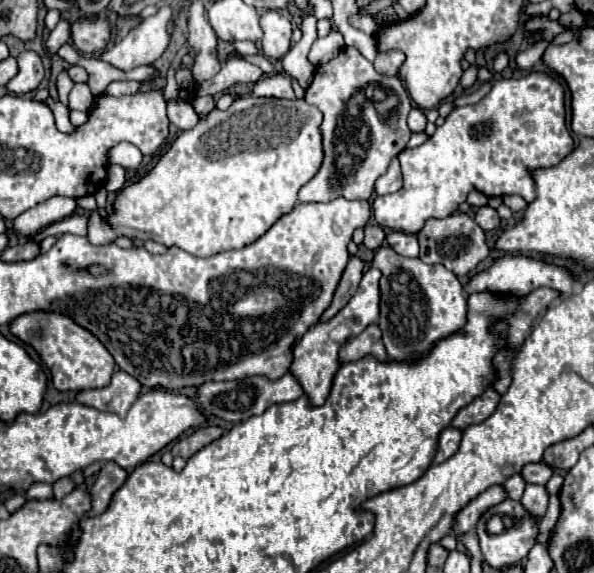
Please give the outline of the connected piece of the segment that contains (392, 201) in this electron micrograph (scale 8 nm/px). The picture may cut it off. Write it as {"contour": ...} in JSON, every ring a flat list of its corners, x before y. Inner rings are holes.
{"contour":[[529,71,527,75,519,77,519,79,499,79,493,83,493,89,491,93,487,93,479,103,475,105,463,105,463,107,455,107,447,117,445,117,445,123,441,127,437,127,437,131,433,133,433,137,429,137,423,145,415,147,415,149,403,149,399,153,399,161,401,161,401,169,403,169,403,187,395,193,389,193,389,195,383,195,383,197,377,197,375,203,373,203,373,215,377,219,377,223,385,229,393,229,393,231,403,231,403,233,419,233,425,225,427,219,443,219,451,213,455,213,457,205,461,205,467,195,471,191,479,191,487,197,505,197,505,195,521,195,527,203,535,199,535,185,533,185,533,179,529,177,529,169,535,169,535,167,545,167,545,165,557,165,557,161,561,161,565,155,569,155,573,151,573,137,571,133,567,131,567,125,565,125,565,89,559,81,555,81,549,73,545,71]]}

